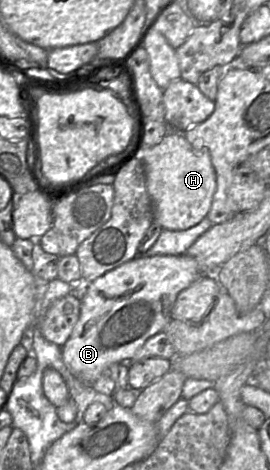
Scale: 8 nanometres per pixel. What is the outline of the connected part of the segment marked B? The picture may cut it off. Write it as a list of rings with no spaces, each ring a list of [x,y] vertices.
[[[184,254],[178,256],[137,256],[97,278],[90,283],[81,300],[79,319],[69,339],[62,346],[64,363],[78,380],[89,386],[93,386],[108,371],[111,364],[130,363],[147,339],[163,331],[171,321],[171,310],[178,294],[188,288],[201,275],[196,260]]]

